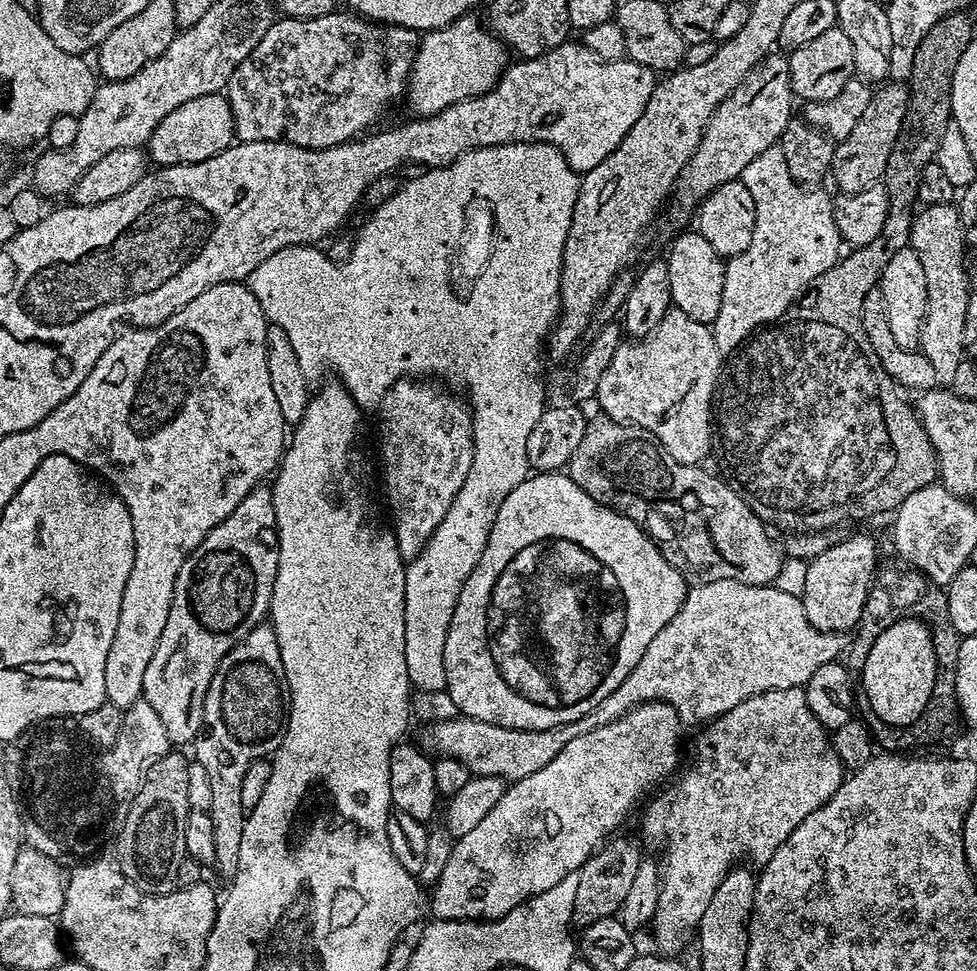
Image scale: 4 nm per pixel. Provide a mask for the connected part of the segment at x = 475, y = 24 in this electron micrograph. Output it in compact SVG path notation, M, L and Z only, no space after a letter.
M465 14L445 28L433 32L423 33L420 37L420 48L416 51L412 75L408 78L406 101L413 108L417 117L433 116L466 98L480 96L489 92L504 75L505 69L510 64L509 49L496 37L480 20L476 14Z

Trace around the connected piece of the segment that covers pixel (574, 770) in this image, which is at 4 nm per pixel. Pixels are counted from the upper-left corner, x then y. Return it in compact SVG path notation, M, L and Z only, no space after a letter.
M660 700L640 704L622 718L579 735L538 774L509 783L494 810L470 834L453 843L446 870L430 892L431 915L438 920L497 920L530 897L558 886L566 874L579 872L592 853L617 831L636 799L654 791L675 770L680 760L680 731L678 714L668 704Z

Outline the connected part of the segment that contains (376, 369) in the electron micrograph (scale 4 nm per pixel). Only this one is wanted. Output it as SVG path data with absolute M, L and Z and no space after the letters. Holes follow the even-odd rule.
M508 143L502 146L494 146L493 148L476 148L473 152L467 152L459 156L456 161L452 164L446 165L444 168L434 168L431 170L421 171L421 176L416 176L413 180L405 179L401 183L400 189L394 194L388 202L382 202L376 209L371 213L372 217L364 224L364 229L360 232L360 237L356 240L356 245L352 248L352 253L348 256L348 261L344 265L331 264L326 257L320 256L317 260L312 260L308 264L308 269L304 272L304 259L307 258L309 249L304 246L293 246L291 248L283 248L278 250L274 254L270 254L270 258L266 258L266 262L262 262L253 270L251 274L248 275L247 285L249 290L254 294L254 298L258 298L258 306L262 306L264 311L264 316L268 319L269 324L277 324L282 330L286 330L286 338L290 338L290 346L294 346L294 354L298 354L298 366L302 366L302 374L309 380L309 382L316 382L319 376L324 376L328 372L328 368L332 372L336 372L335 379L339 383L343 384L345 388L348 389L349 394L356 400L356 403L360 405L361 409L368 410L368 407L379 405L381 398L383 398L388 389L392 387L393 384L398 380L403 380L405 378L420 378L425 374L424 372L437 372L444 381L449 385L452 384L465 384L468 387L468 396L466 395L467 403L470 405L472 410L472 433L474 434L474 462L470 466L470 474L466 474L466 482L462 486L462 490L458 492L458 498L454 498L454 502L450 506L450 510L446 514L446 518L438 524L438 530L434 530L434 534L426 542L426 546L423 550L418 553L415 560L411 561L406 568L406 670L408 671L408 681L412 683L413 689L416 692L426 692L426 691L442 691L446 689L446 666L444 665L444 651L446 650L446 634L450 630L450 618L454 618L454 606L458 602L458 594L462 590L462 586L466 582L466 578L470 578L470 574L474 570L474 566L478 566L478 558L482 558L482 550L486 550L486 542L488 541L488 535L492 529L492 523L496 517L496 511L499 510L501 502L506 498L506 494L510 494L510 490L514 490L514 486L518 486L522 481L527 480L530 475L530 469L528 467L528 451L526 450L526 442L530 438L530 430L534 430L534 426L538 426L538 418L542 418L546 407L546 401L544 401L544 384L540 381L540 348L545 347L546 337L551 333L558 317L560 314L560 269L564 266L564 243L566 238L569 236L570 226L573 222L574 206L577 204L578 192L580 190L581 177L578 173L573 170L572 167L566 162L566 158L557 150L554 146L544 143ZM460 211L462 212L476 212L476 228L472 228L472 236L468 236L468 252L464 252L464 256L468 256L468 260L472 260L472 264L480 264L486 271L479 277L476 282L475 287L473 287L468 293L465 300L457 306L457 304L432 304L432 260L438 255L436 245L436 236L444 236L444 228L452 228L452 224L456 224L456 220L460 220ZM484 212L495 212L498 218L492 221L489 216L484 216Z

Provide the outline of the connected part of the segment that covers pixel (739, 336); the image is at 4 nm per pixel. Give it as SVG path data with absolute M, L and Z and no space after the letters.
M779 146L762 150L740 176L740 181L754 198L754 238L742 254L731 257L724 266L724 289L718 318L711 325L712 337L722 354L735 353L740 345L761 326L767 326L783 317L819 276L826 274L842 255L840 231L834 222L833 197L820 192L819 187L799 184L790 178L786 158Z

